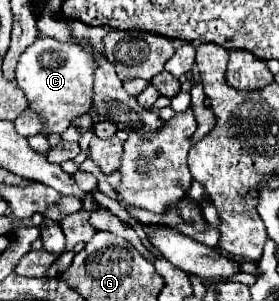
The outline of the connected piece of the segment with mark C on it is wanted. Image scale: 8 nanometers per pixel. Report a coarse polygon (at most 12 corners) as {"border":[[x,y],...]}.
{"border":[[37,38],[17,84],[45,136],[91,110],[95,60]]}

